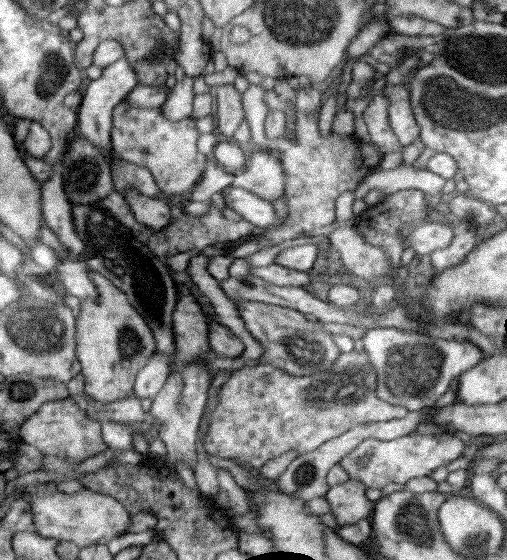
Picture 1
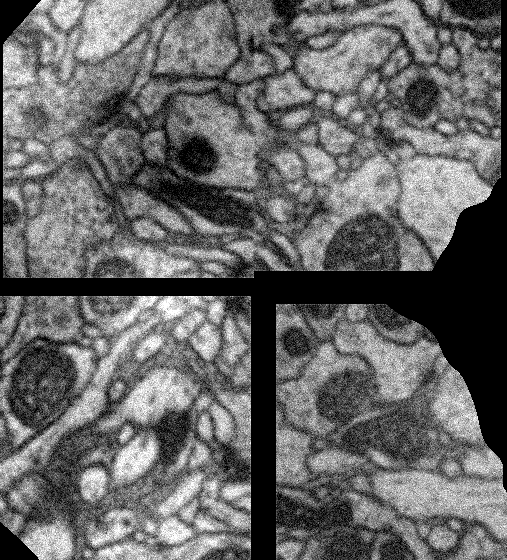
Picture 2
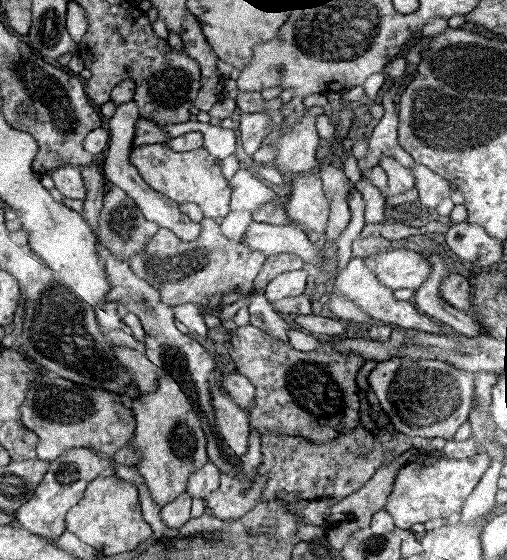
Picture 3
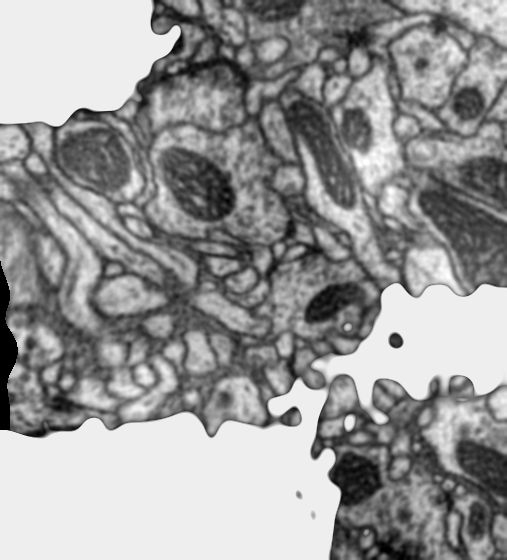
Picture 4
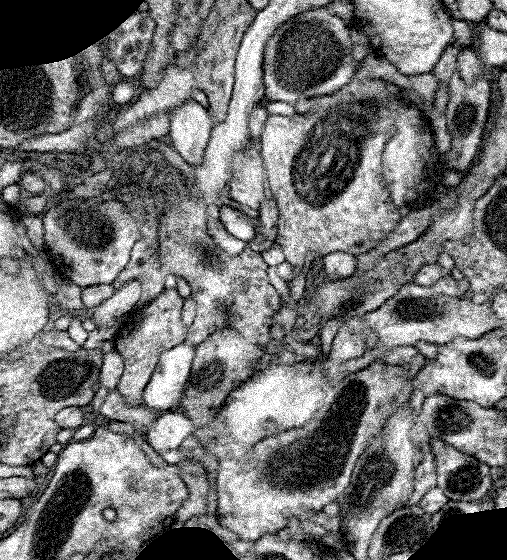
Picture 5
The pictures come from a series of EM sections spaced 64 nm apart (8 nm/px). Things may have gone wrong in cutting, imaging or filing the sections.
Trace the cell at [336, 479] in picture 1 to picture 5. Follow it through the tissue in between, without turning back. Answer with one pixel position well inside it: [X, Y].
[468, 66]

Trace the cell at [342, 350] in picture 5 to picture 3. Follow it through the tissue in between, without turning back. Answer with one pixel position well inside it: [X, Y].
[146, 375]

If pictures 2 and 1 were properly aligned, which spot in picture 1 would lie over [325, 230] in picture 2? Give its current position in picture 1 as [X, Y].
[301, 57]

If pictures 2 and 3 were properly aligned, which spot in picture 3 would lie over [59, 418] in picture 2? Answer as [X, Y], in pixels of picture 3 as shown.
[435, 360]

